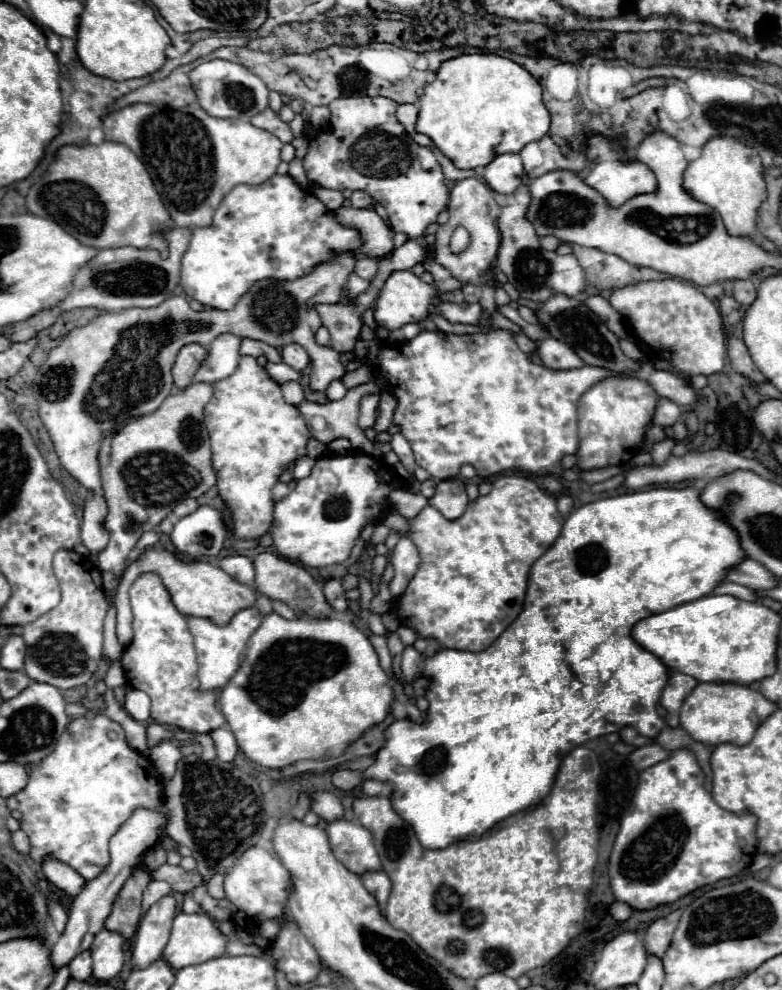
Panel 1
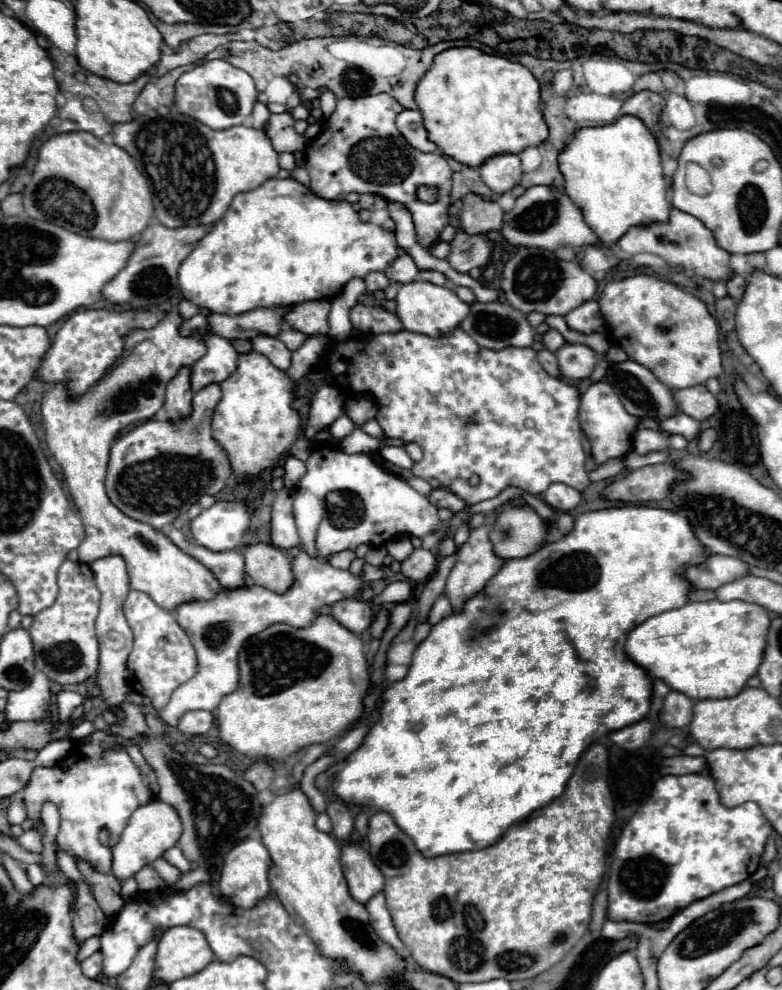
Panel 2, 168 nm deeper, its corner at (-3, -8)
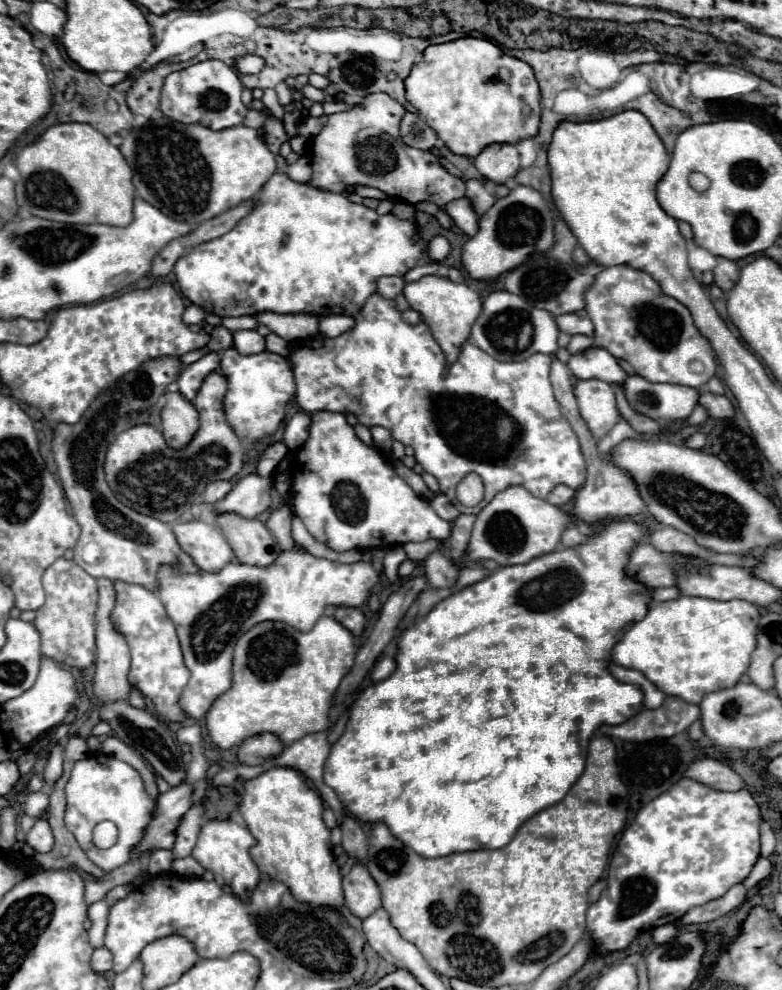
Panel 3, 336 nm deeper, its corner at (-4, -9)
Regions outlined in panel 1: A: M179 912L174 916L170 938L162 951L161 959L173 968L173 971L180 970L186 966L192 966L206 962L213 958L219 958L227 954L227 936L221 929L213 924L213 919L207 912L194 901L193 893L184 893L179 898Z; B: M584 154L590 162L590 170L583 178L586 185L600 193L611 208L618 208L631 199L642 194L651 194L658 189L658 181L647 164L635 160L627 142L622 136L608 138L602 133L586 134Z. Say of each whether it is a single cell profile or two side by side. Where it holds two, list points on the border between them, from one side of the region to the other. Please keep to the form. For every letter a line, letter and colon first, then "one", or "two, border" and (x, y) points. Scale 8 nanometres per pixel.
A: two, border (179, 911), (181, 910), (185, 913), (202, 912), (206, 915)
B: one

